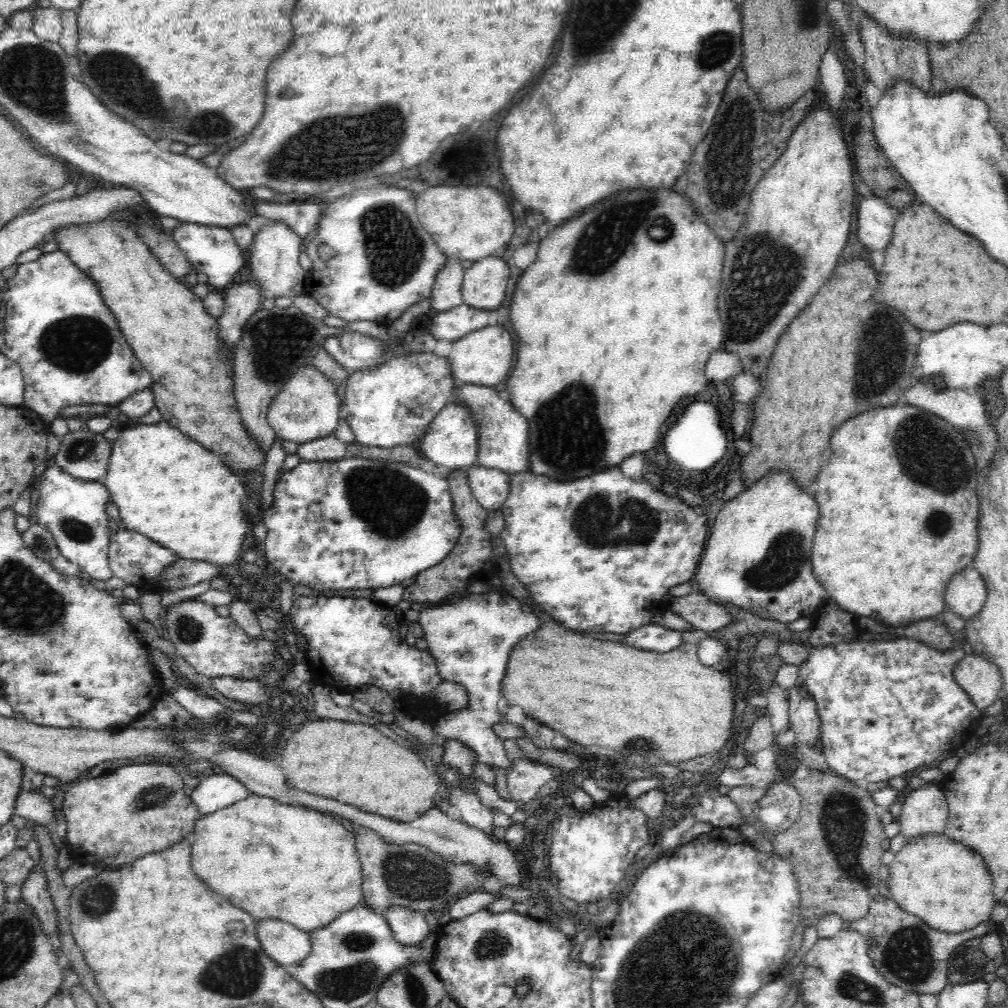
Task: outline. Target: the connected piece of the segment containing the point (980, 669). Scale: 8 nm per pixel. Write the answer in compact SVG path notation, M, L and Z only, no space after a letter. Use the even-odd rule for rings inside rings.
M979 653L967 655L952 671L956 684L965 689L972 704L982 712L988 708L1002 690L1002 679L999 668Z

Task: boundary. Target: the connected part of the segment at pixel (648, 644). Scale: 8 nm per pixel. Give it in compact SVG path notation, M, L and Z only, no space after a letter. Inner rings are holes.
M650 623L635 631L627 632L621 643L638 650L665 653L674 650L683 642L680 631Z

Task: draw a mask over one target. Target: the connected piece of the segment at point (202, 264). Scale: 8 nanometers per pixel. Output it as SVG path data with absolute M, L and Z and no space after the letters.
M181 221L181 225L171 230L170 234L194 271L206 274L207 285L221 289L231 287L235 274L244 267L244 252L236 244L230 229Z

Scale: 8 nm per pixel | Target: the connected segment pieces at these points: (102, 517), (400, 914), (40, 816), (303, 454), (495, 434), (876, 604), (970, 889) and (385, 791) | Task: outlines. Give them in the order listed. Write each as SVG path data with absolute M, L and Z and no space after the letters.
M56 463L48 465L39 480L37 523L50 531L64 558L78 564L90 578L106 582L112 577L109 567L111 531L106 513L106 504L111 502L108 489L104 488L102 480L92 482L74 478Z
M398 905L388 907L385 917L396 941L408 947L419 947L421 940L432 929L426 923L424 913Z
M23 791L14 802L14 815L32 821L36 825L48 826L56 820L54 814L56 808L52 805L52 799L39 791Z
M334 433L324 438L300 444L296 450L296 454L300 457L300 461L304 462L340 460L348 455L347 444L340 441Z
M474 384L456 385L453 403L469 409L478 431L479 462L482 467L496 468L509 474L529 472L528 422L514 409L510 401L504 401L491 387Z
M888 406L870 409L848 422L844 422L832 434L832 458L826 466L822 466L816 482L816 502L820 508L816 540L811 552L811 564L814 576L827 590L829 599L832 599L842 610L860 616L872 616L884 624L895 624L907 627L920 620L940 616L944 610L944 588L950 578L960 572L964 566L973 563L978 544L978 516L979 502L977 495L978 468L976 456L972 454L968 442L964 440L962 432L956 430L946 420L926 412L924 409L907 406Z
M946 835L910 837L888 868L889 898L940 932L958 933L974 928L989 919L997 904L991 873L983 857Z
M338 720L310 722L286 742L281 753L281 770L292 788L328 796L364 808L364 812L408 823L438 803L438 780L429 770L428 763L424 766L418 754L392 742L366 724Z

